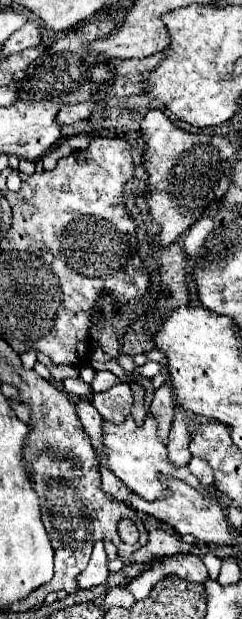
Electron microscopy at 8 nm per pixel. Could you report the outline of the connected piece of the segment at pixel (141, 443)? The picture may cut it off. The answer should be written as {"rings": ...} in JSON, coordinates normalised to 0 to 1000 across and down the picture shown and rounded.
{"rings":[[[533,672],[517,685],[450,685],[426,682],[434,698],[434,733],[450,740],[450,756],[467,766],[517,779],[517,785],[591,801],[599,808],[657,808],[698,798],[690,785],[665,782],[665,769],[723,769],[731,753],[707,750],[690,737],[690,721],[649,704],[649,679],[632,672],[607,672],[591,685],[558,685],[558,679]]]}

